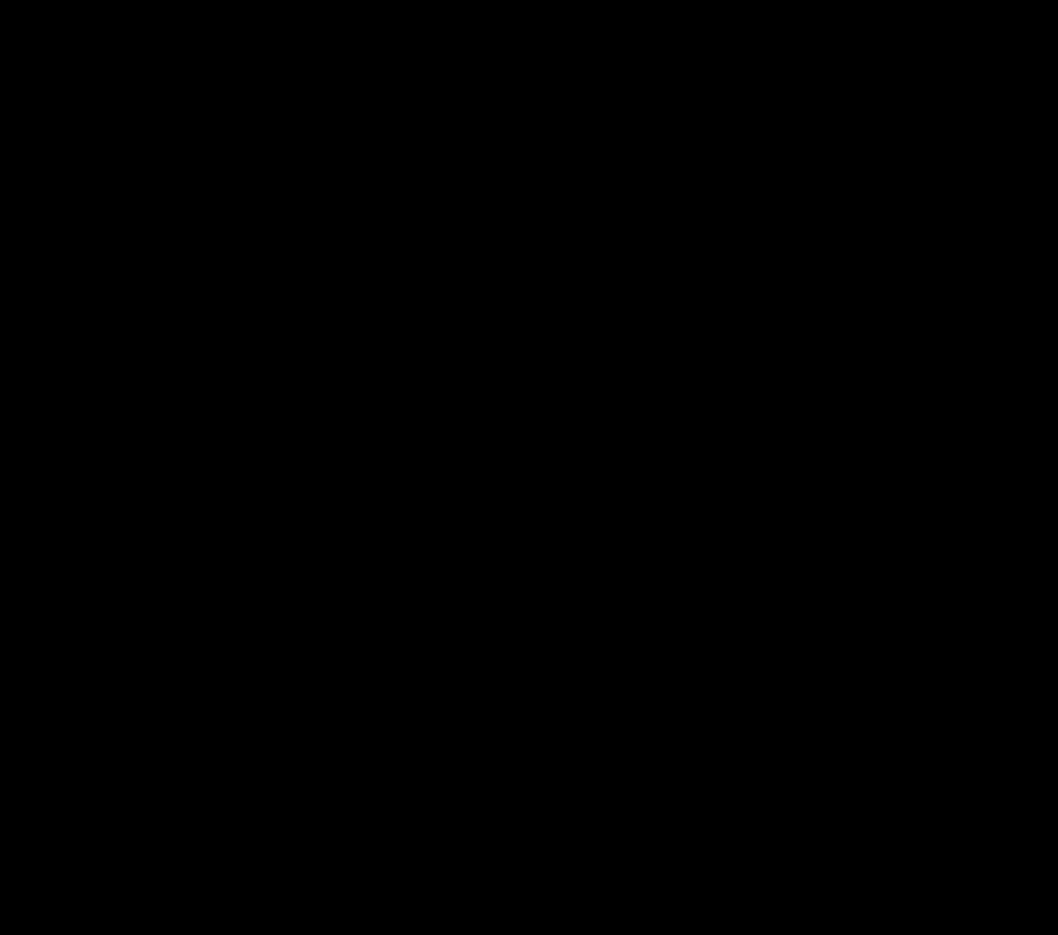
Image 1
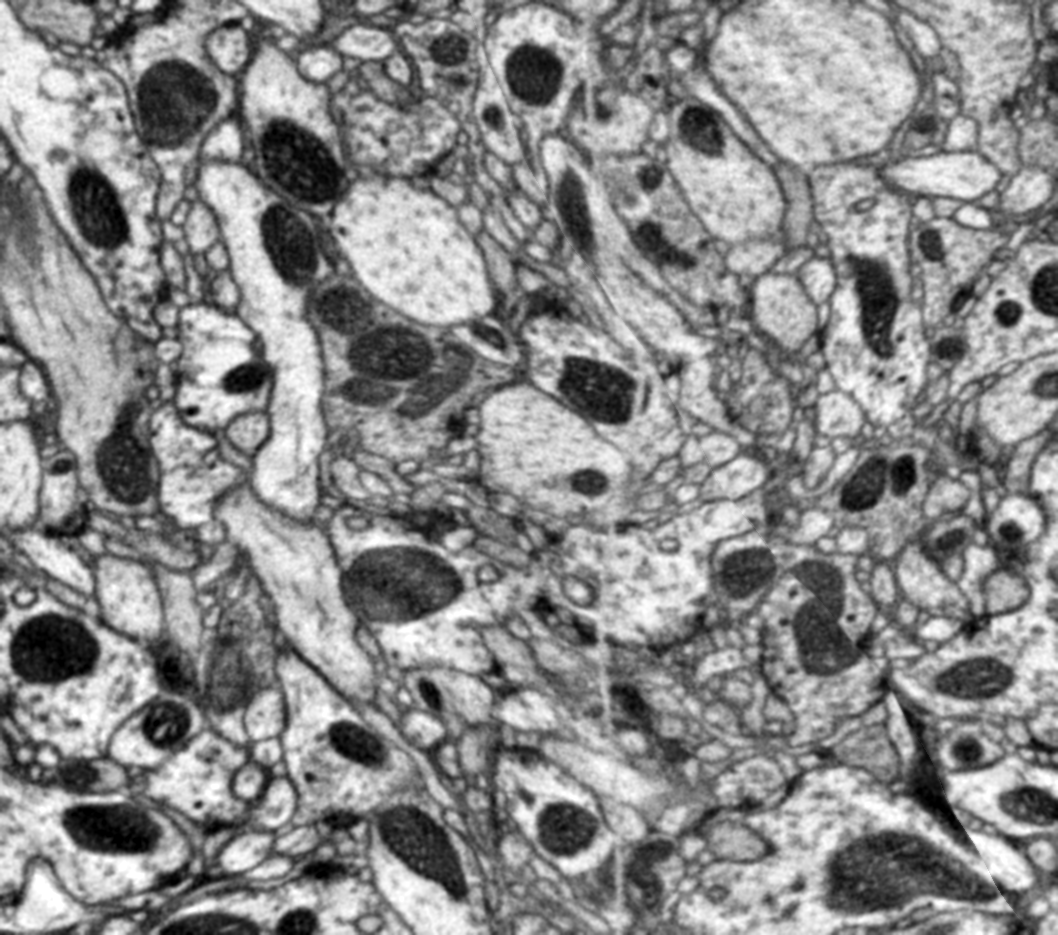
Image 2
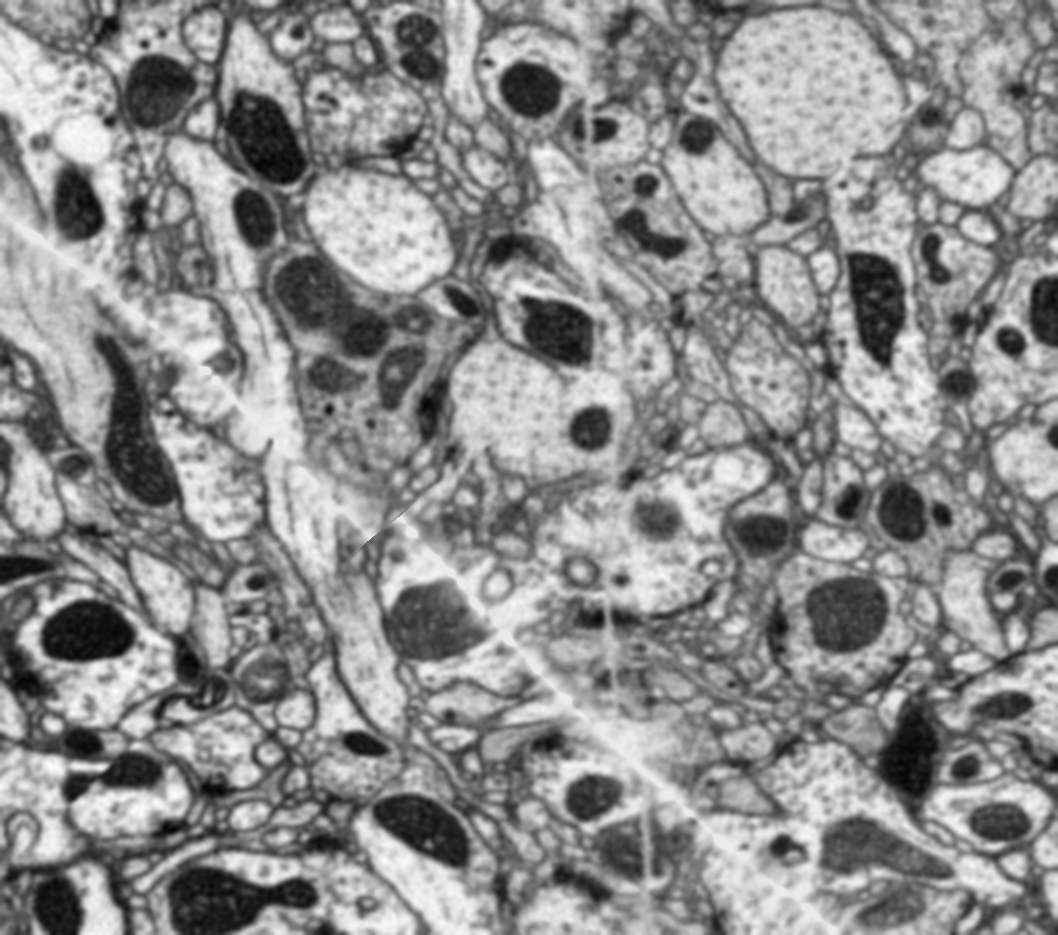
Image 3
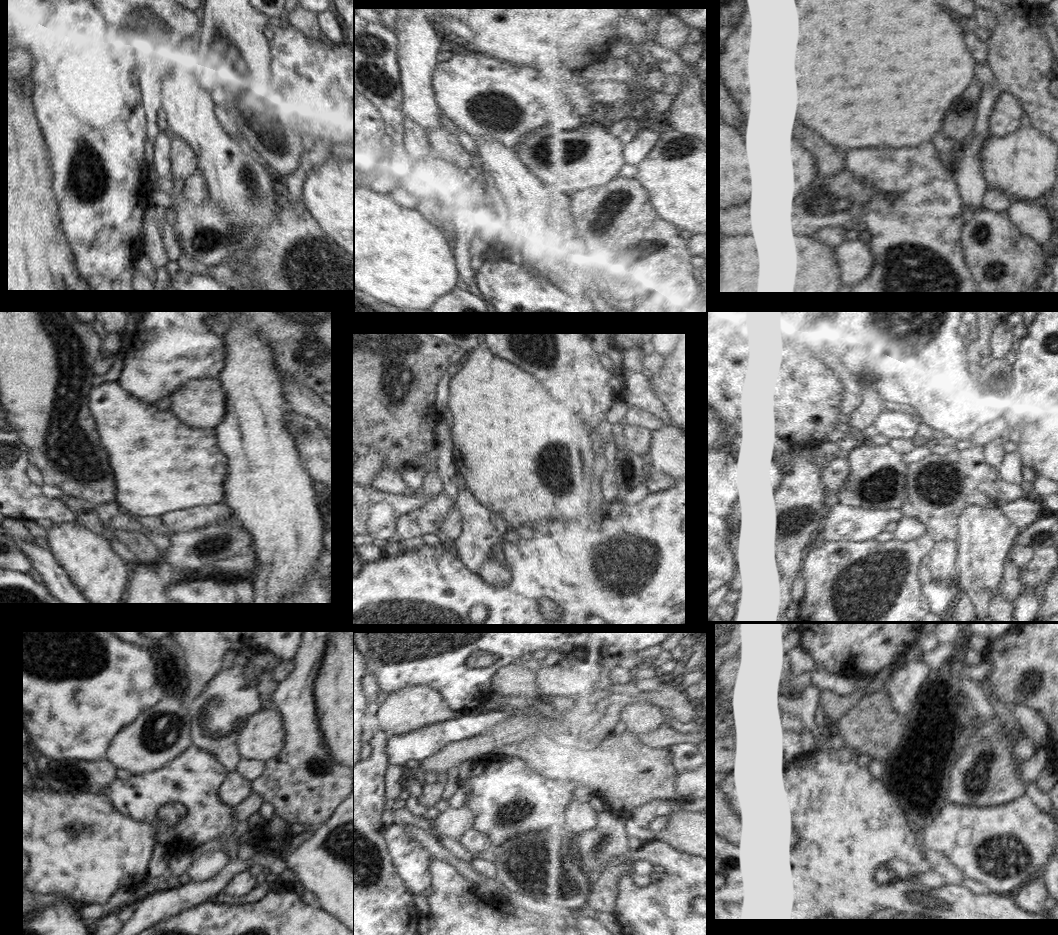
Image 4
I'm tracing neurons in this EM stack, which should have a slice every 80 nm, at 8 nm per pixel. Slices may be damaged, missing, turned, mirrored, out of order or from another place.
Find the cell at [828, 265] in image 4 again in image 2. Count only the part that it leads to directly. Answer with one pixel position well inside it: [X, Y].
[780, 304]

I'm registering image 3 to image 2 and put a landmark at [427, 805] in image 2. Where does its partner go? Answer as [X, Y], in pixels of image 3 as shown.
[433, 796]

